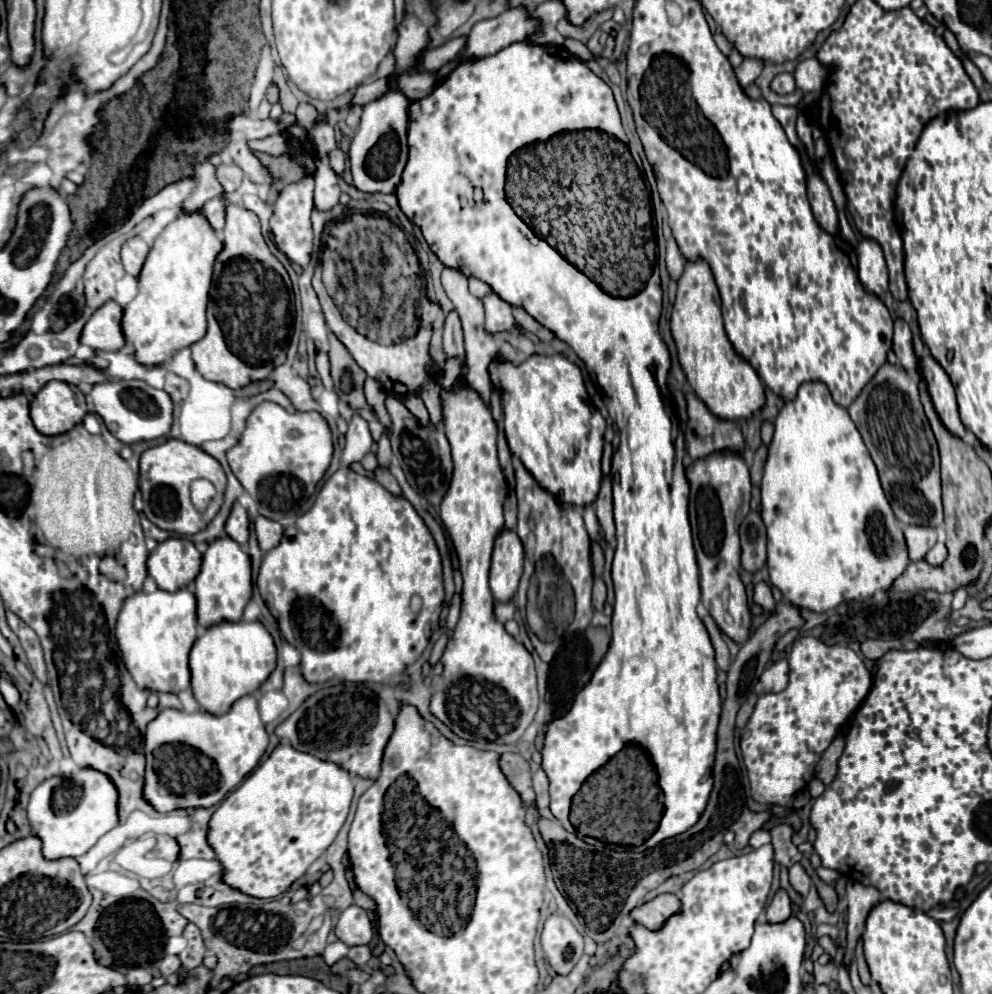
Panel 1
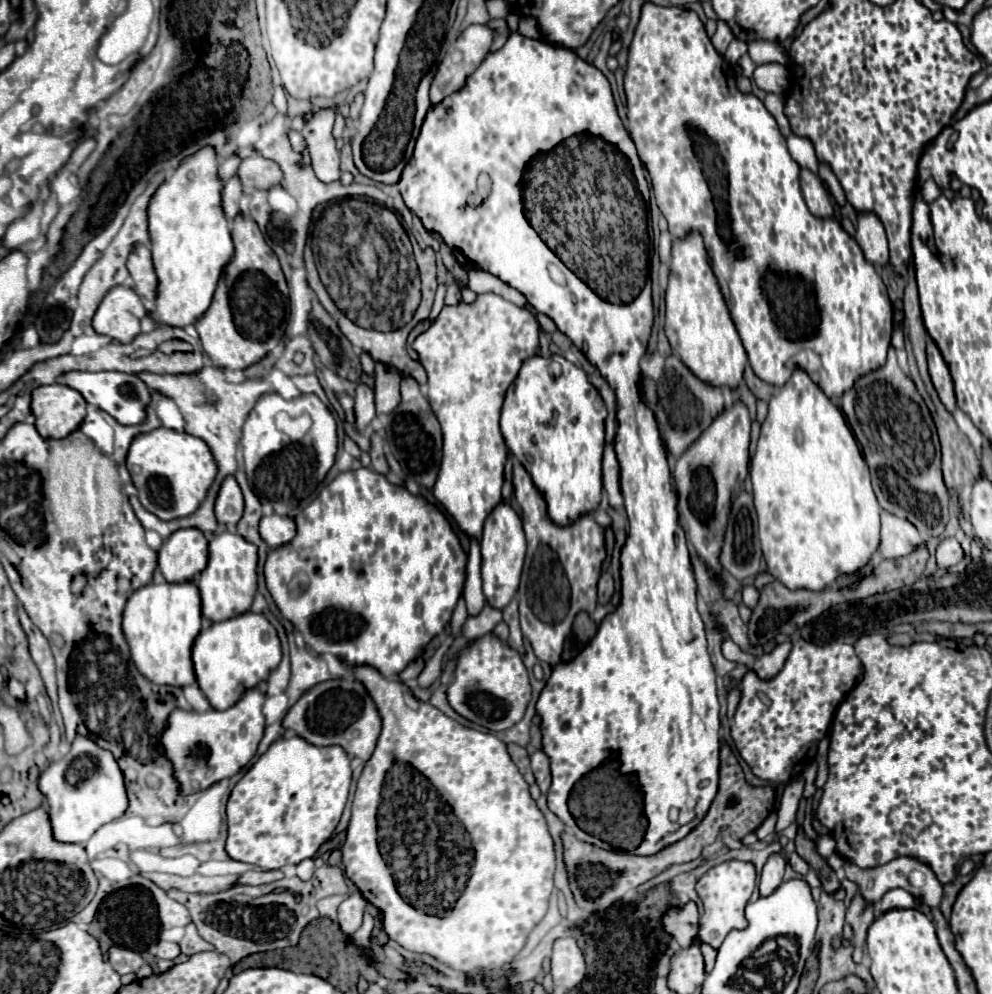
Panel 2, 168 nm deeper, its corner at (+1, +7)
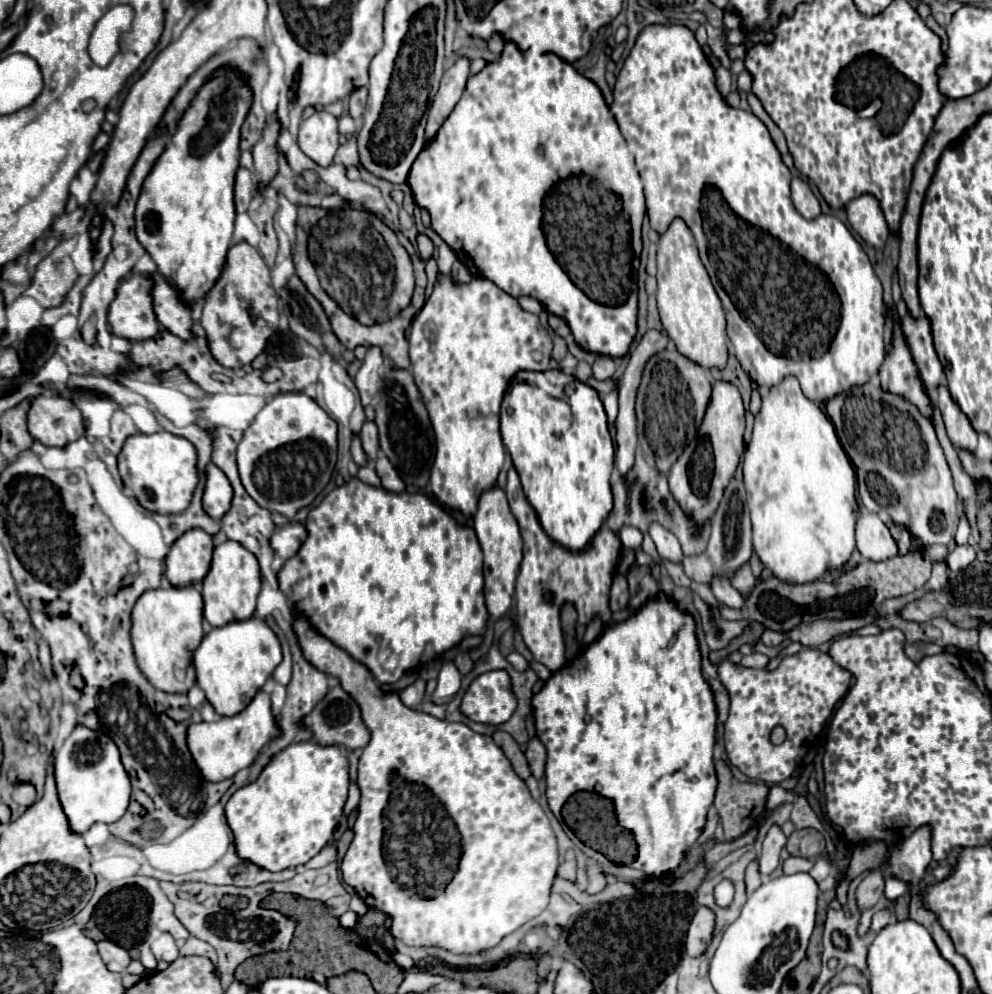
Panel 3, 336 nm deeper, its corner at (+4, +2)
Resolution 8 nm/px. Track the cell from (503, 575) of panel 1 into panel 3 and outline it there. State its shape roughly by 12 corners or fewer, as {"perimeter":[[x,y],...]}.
{"perimeter":[[505,492],[479,496],[475,532],[485,556],[491,618],[507,614],[523,540]]}

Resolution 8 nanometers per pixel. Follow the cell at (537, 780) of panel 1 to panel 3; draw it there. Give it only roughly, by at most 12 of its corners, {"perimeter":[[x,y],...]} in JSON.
{"perimeter":[[537,736],[525,756],[533,776],[543,778],[547,750]]}

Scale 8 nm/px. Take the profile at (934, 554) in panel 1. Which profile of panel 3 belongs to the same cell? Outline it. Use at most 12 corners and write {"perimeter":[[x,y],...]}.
{"perimeter":[[969,544],[957,546],[947,564],[953,572],[967,568],[975,560]]}

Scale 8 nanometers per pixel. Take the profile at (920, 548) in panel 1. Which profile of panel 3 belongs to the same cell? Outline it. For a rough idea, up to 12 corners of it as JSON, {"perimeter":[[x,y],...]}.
{"perimeter":[[863,510],[855,542],[867,560],[897,556],[883,518]]}

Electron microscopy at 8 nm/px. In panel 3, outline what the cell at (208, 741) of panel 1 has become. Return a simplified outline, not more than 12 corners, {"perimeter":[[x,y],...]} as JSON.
{"perimeter":[[261,690],[237,716],[191,724],[209,782],[251,766],[279,728]]}

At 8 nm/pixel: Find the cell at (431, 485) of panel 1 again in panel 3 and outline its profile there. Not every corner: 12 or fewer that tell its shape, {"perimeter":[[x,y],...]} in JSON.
{"perimeter":[[387,366],[375,406],[379,446],[425,486],[435,434],[411,370]]}

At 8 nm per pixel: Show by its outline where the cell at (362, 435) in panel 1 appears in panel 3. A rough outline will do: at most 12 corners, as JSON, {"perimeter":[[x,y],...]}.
{"perimeter":[[369,346],[363,366],[355,376],[361,404],[377,394],[383,354]]}

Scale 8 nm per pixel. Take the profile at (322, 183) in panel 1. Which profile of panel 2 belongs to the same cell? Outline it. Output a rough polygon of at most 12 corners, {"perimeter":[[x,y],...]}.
{"perimeter":[[320,109],[302,129],[322,183],[340,179],[332,137],[334,109]]}

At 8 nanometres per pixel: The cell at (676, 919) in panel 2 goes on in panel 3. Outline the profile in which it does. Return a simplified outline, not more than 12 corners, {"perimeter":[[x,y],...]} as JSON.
{"perimeter":[[701,906],[687,938],[689,956],[703,956],[715,930],[715,914]]}

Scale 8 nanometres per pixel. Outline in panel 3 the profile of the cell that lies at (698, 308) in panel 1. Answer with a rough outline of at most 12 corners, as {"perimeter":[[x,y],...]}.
{"perimeter":[[695,238],[657,244],[657,306],[677,350],[725,368],[725,314]]}

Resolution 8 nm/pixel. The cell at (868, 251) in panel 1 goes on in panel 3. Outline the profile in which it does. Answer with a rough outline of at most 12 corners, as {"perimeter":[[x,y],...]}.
{"perimeter":[[871,194],[847,204],[851,228],[883,248],[889,228]]}

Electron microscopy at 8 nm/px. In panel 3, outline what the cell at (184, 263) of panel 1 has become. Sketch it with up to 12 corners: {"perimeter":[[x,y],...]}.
{"perimeter":[[215,70],[137,200],[185,302],[225,266],[253,90]]}

